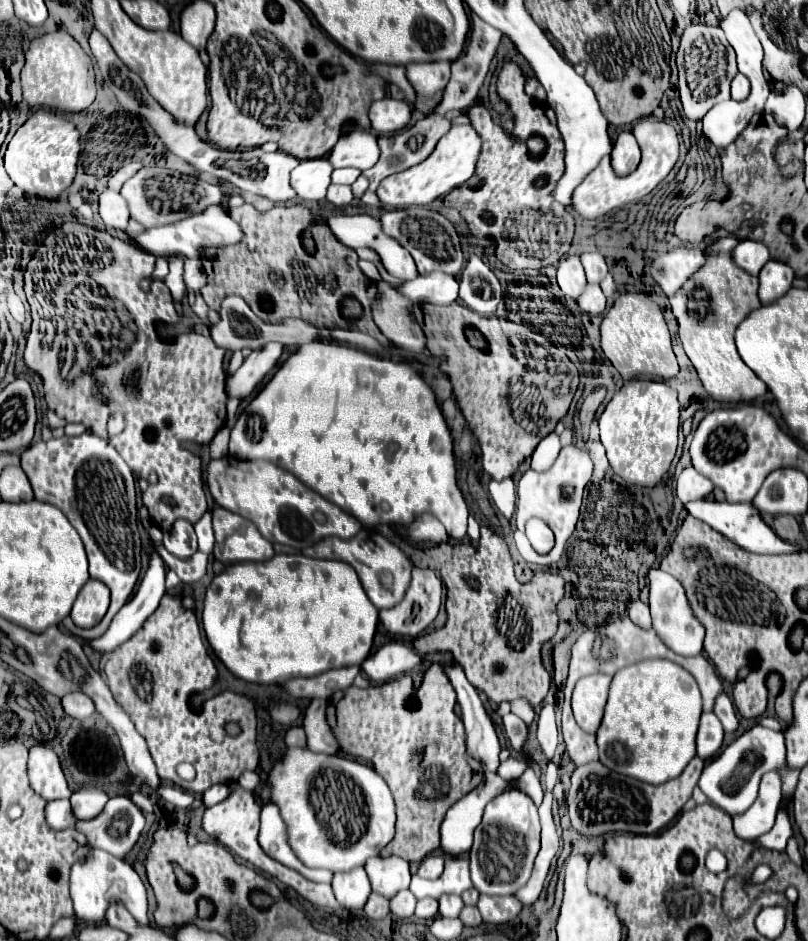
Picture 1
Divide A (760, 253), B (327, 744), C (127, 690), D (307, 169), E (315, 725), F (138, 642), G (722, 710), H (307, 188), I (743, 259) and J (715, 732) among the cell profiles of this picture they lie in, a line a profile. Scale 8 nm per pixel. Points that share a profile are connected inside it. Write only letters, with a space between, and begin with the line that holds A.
A I
B E
C F
D H
G
J

